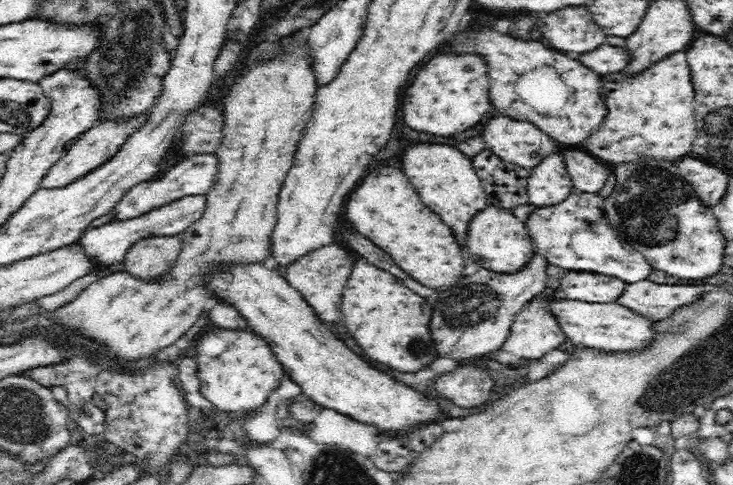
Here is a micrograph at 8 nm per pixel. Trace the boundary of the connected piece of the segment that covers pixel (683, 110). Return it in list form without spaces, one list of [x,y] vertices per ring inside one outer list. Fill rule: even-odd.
[[[684,52],[670,54],[636,74],[622,74],[620,70],[600,76],[599,81],[600,88],[608,90],[604,98],[606,116],[579,142],[582,150],[614,166],[628,162],[640,164],[646,158],[676,162],[690,152],[698,138],[698,128],[694,124],[694,92]]]

